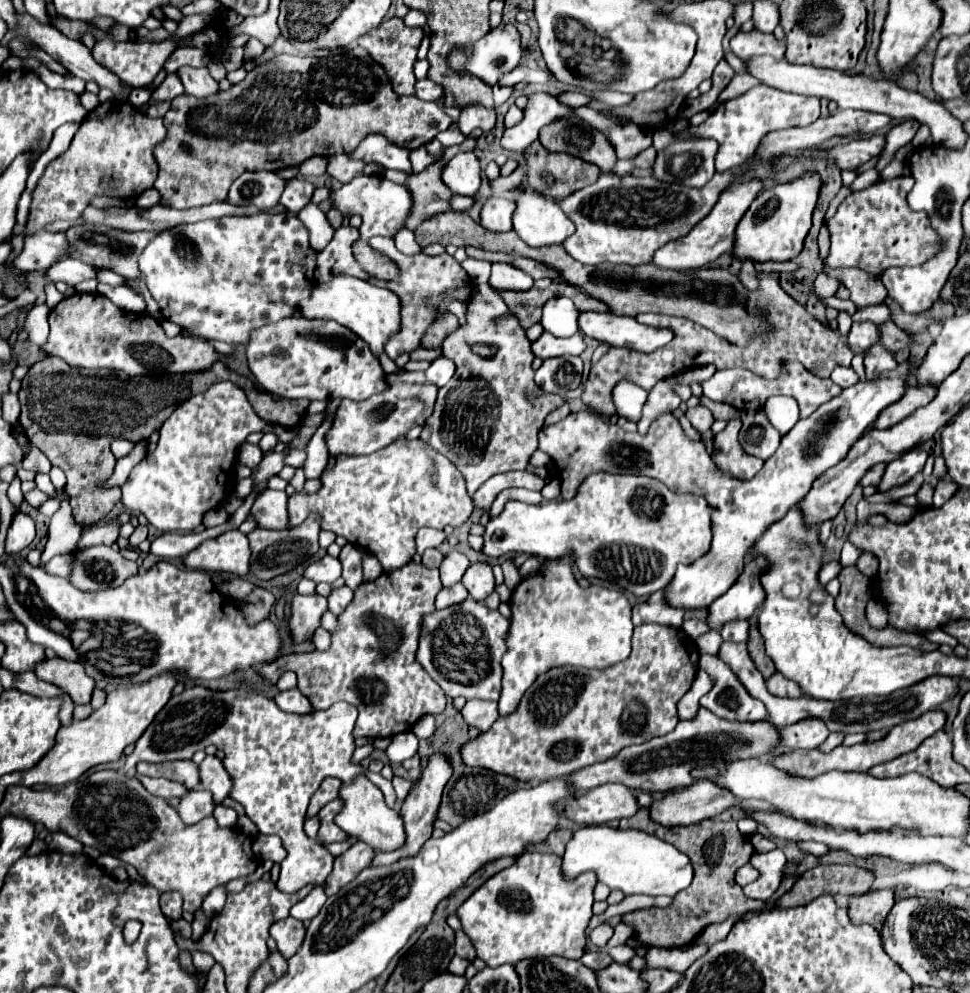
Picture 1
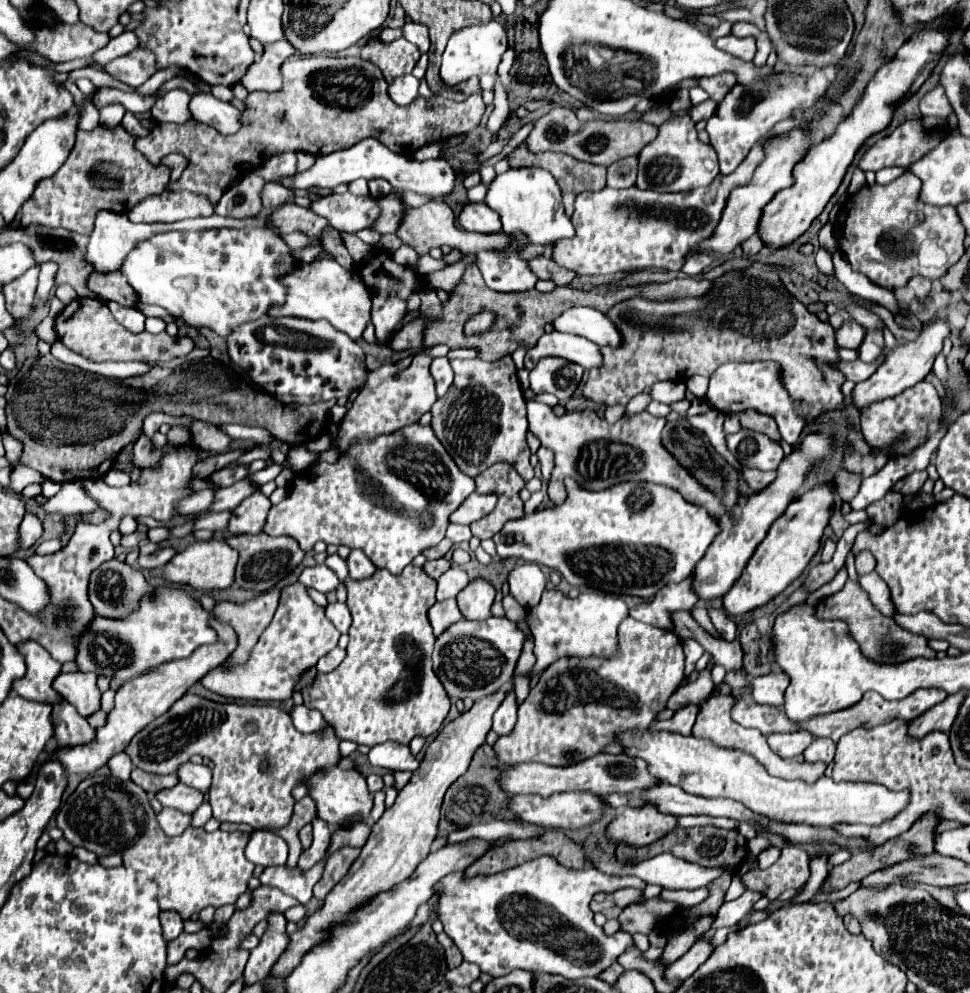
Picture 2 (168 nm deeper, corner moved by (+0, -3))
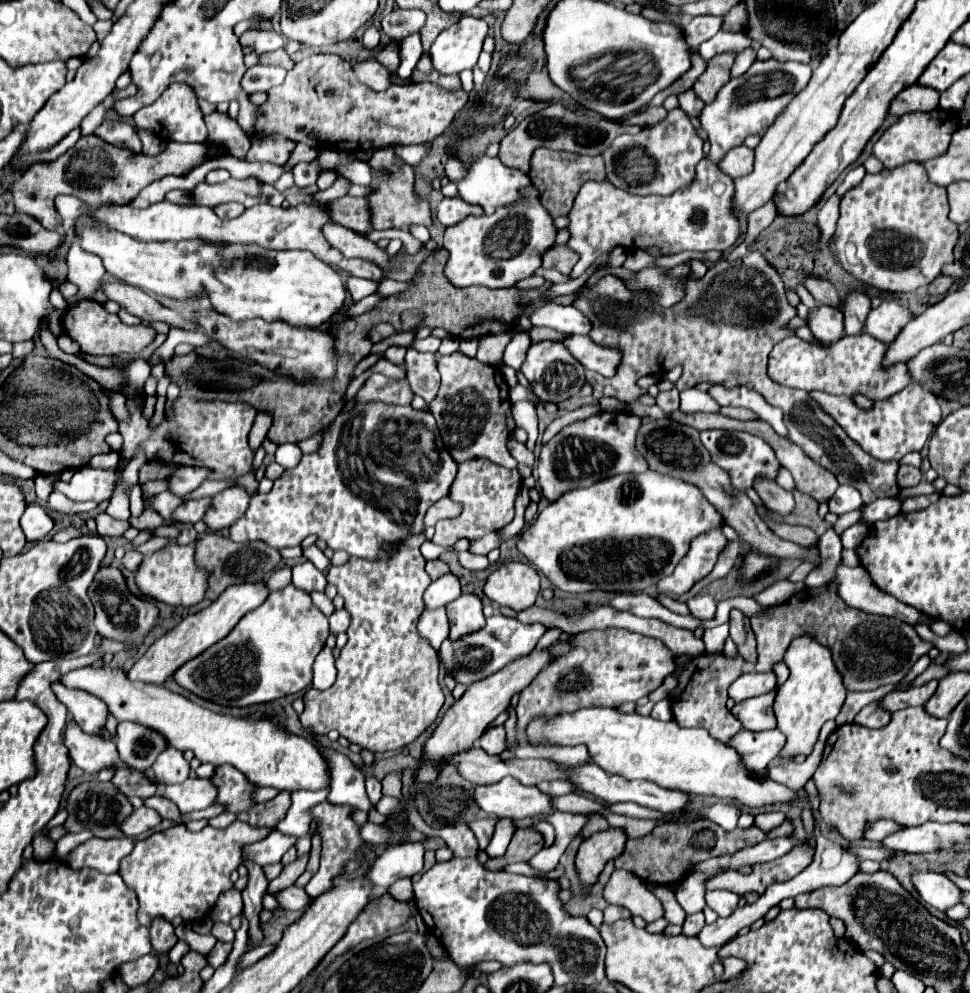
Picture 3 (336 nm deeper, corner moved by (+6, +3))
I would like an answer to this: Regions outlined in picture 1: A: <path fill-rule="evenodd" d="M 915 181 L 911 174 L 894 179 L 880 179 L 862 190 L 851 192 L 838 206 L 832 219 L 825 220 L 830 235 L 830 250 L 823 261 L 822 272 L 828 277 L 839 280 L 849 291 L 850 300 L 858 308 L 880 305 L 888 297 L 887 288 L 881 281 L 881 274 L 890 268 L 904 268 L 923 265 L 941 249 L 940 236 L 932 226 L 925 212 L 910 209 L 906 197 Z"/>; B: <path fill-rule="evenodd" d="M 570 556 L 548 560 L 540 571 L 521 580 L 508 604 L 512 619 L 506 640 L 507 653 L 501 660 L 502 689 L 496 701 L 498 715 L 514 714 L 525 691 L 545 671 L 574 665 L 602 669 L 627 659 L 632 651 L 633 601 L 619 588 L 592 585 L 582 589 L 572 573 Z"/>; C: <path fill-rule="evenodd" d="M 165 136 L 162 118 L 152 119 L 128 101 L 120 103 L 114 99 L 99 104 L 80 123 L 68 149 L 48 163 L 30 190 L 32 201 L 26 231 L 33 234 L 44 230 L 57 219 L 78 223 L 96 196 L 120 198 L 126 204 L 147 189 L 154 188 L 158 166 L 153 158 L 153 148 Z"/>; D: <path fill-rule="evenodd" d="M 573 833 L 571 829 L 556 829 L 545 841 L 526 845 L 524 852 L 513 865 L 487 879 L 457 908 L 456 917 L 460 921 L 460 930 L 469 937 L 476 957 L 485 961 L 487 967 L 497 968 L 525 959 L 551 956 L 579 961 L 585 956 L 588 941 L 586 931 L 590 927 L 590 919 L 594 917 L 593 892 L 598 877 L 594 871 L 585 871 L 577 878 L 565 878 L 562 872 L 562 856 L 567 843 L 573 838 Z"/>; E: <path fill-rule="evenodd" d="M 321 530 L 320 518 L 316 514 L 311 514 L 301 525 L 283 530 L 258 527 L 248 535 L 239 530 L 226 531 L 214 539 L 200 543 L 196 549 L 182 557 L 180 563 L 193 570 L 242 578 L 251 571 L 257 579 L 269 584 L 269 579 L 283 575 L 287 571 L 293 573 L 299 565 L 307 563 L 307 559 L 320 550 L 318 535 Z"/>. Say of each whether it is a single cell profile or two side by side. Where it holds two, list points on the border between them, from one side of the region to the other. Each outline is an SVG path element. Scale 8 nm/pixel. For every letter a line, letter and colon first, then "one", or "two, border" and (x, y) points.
A: two, border (824, 264), (831, 267), (861, 268), (879, 277)
B: one
C: one
D: two, border (524, 852), (553, 852), (561, 856)
E: two, border (246, 535), (249, 546), (248, 568), (250, 570)

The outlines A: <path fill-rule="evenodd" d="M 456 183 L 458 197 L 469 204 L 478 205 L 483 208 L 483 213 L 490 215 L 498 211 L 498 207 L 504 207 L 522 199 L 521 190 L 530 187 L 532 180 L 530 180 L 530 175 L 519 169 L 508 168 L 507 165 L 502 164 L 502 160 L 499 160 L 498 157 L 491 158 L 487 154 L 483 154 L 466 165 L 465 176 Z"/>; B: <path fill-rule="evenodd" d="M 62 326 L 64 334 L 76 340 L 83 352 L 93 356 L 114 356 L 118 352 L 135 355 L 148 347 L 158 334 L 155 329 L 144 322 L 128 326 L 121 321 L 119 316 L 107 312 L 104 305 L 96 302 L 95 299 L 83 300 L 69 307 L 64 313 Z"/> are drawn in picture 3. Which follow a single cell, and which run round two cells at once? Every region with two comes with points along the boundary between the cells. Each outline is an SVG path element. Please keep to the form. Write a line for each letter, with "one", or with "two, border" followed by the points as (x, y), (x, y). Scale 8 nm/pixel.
A: one
B: one

